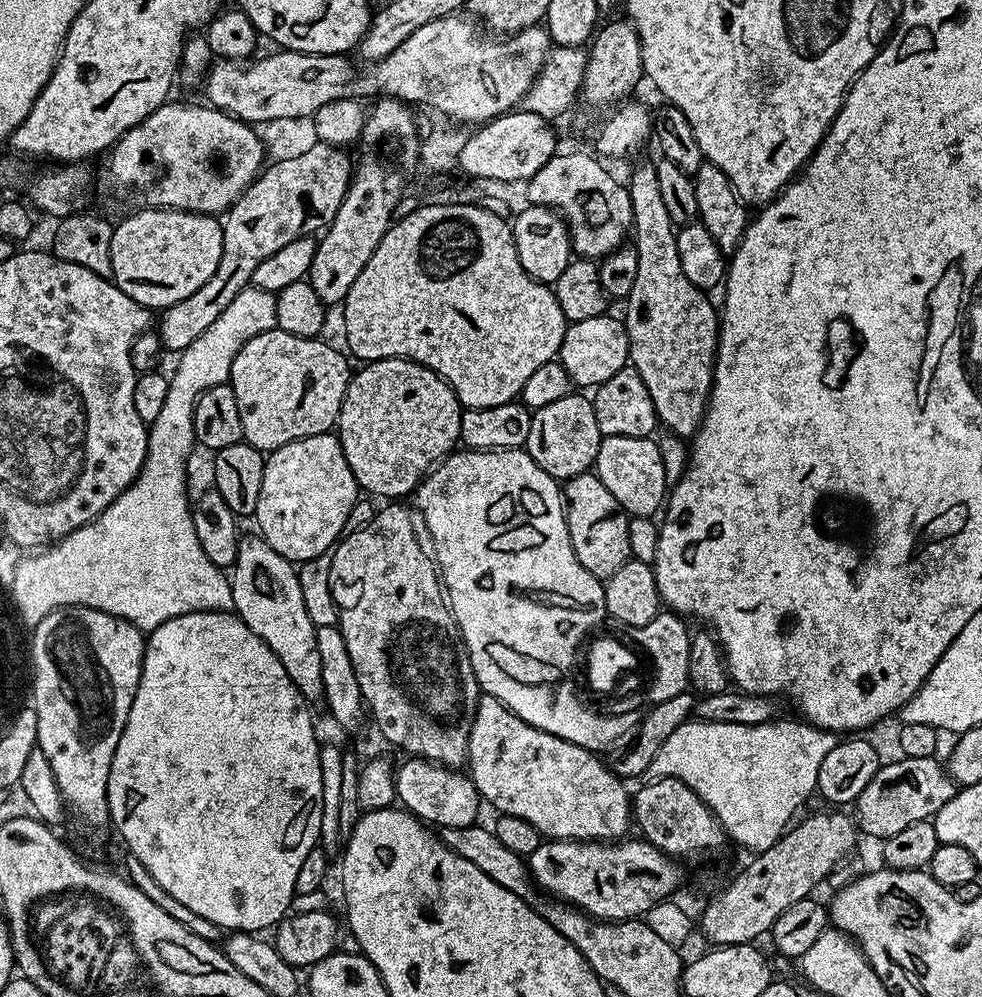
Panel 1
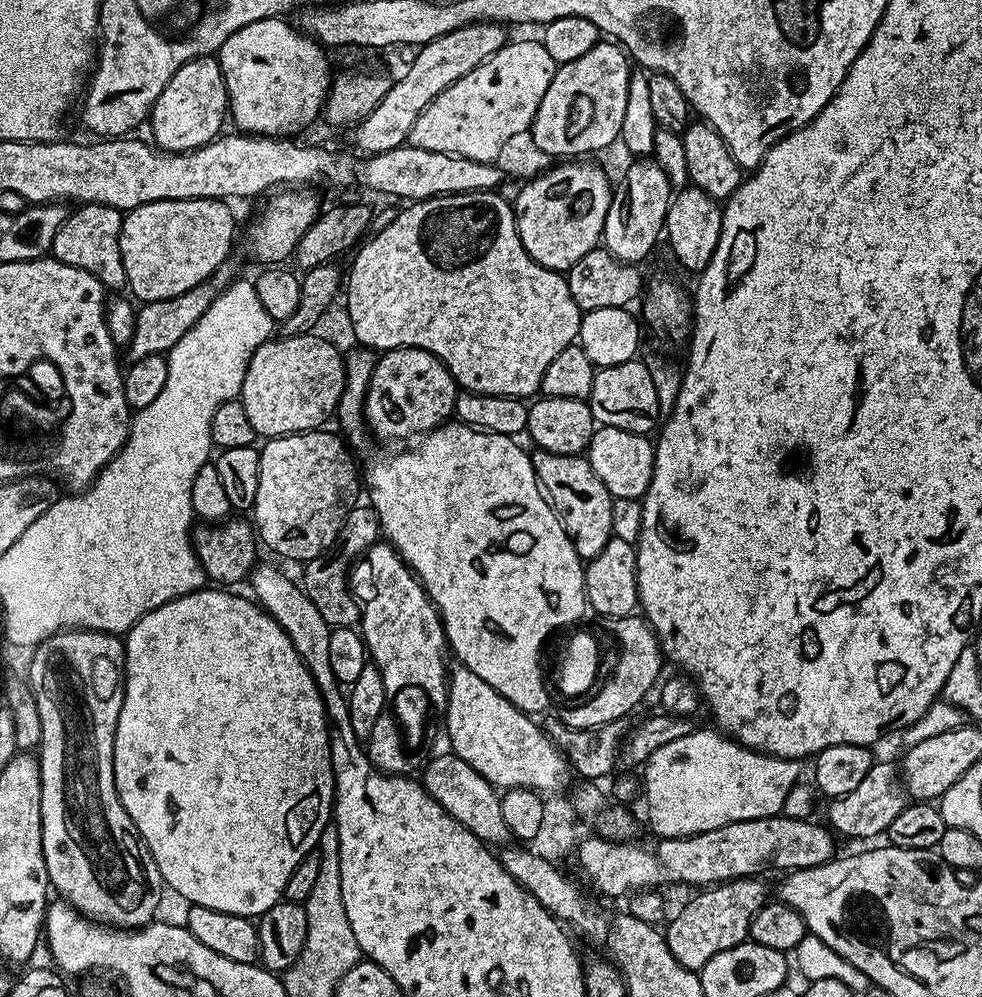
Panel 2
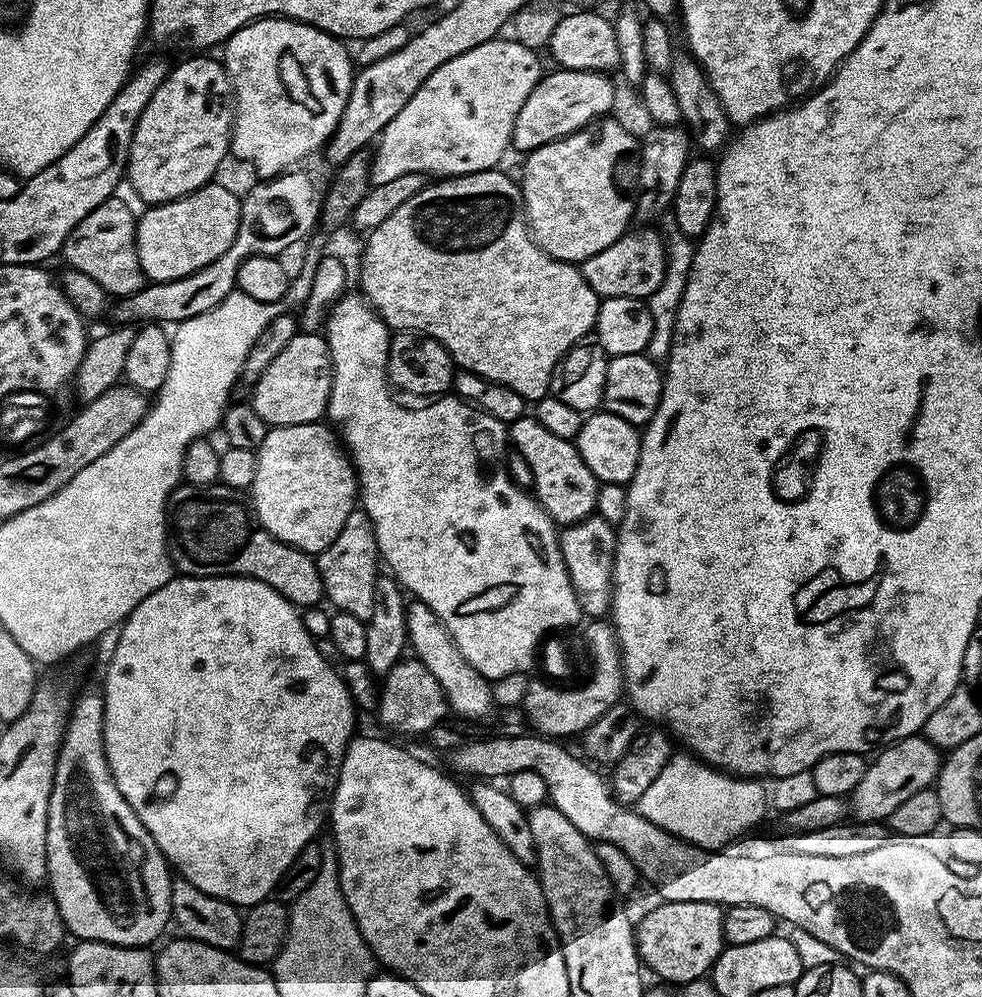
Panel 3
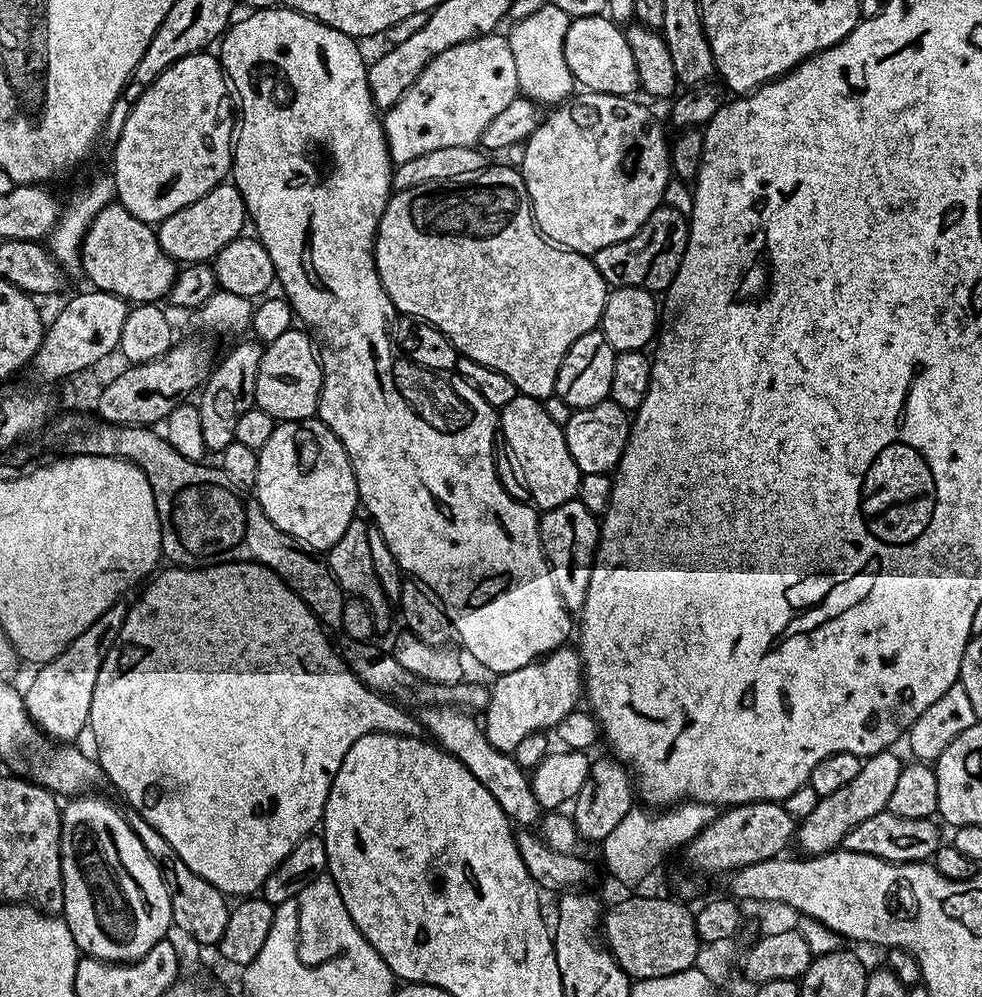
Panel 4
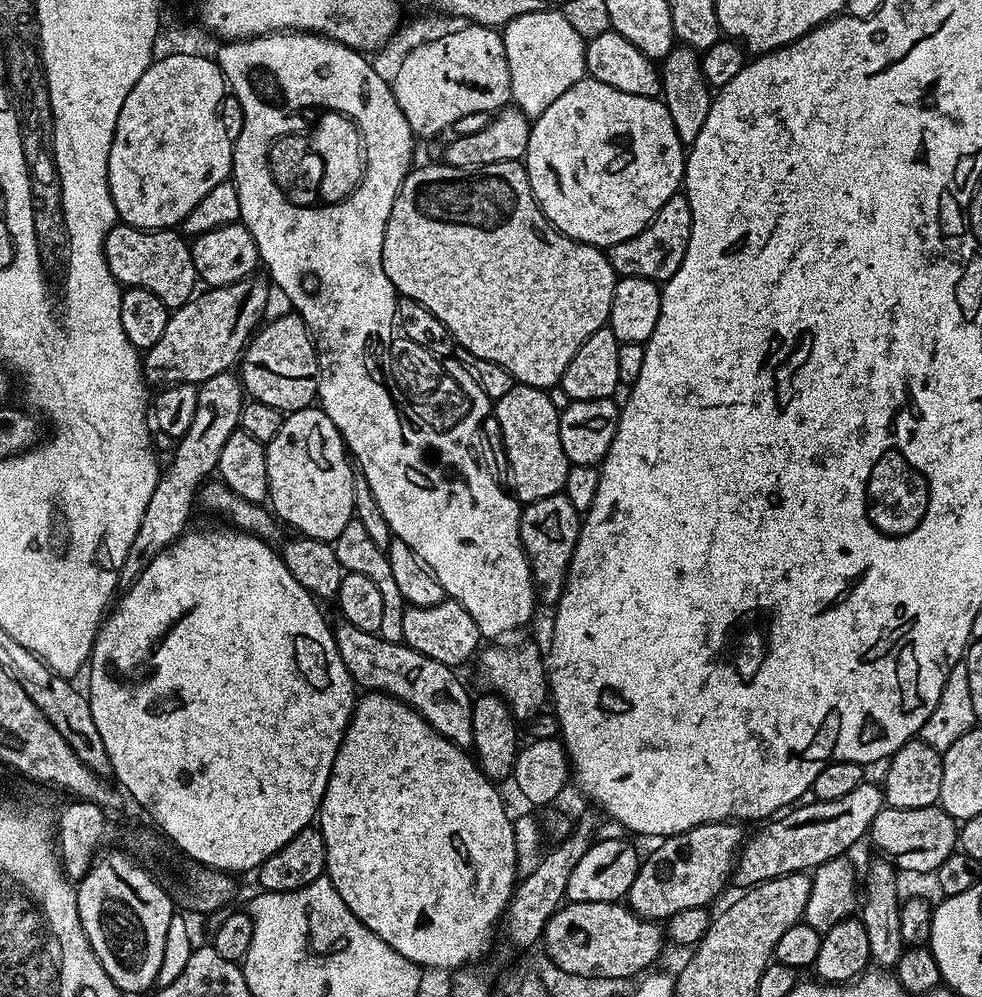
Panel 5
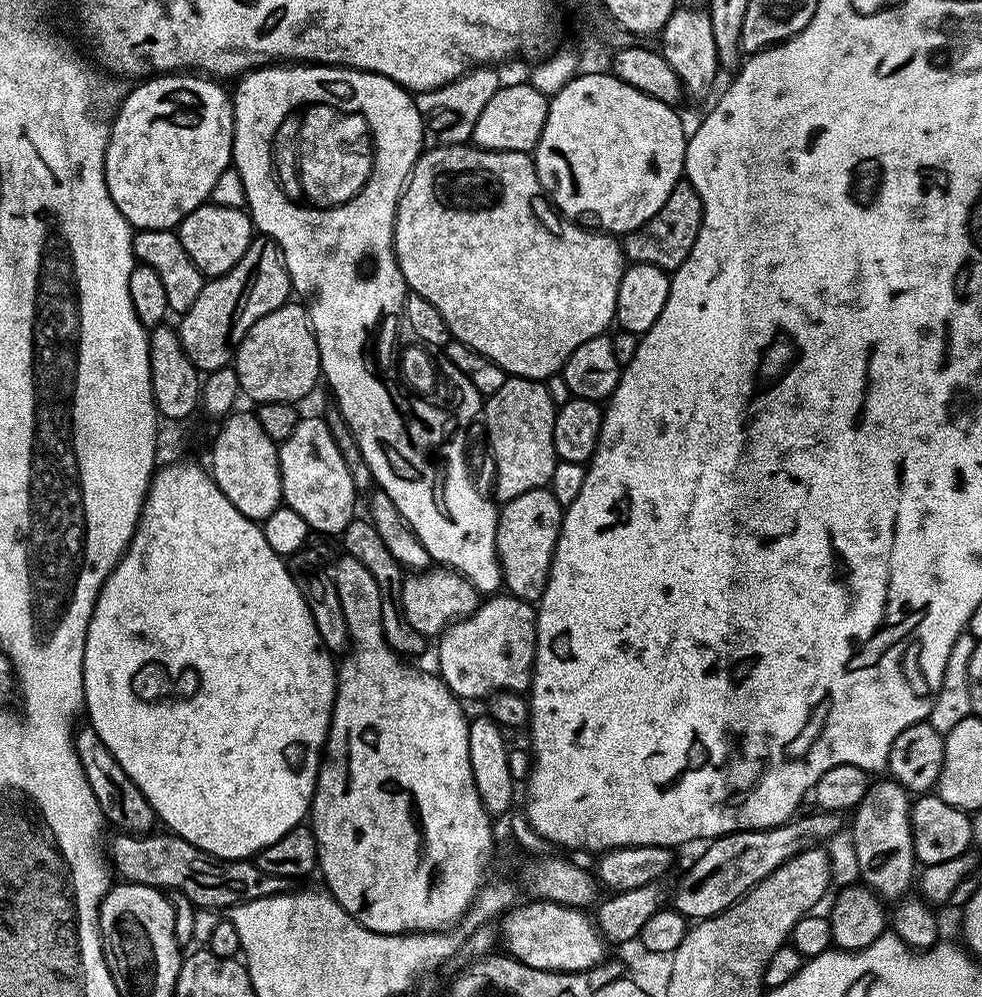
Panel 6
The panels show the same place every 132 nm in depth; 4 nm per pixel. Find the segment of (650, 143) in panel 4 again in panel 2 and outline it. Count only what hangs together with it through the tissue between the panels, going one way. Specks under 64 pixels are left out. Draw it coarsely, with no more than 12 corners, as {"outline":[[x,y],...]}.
{"outline":[[560,162],[514,199],[518,238],[567,273],[601,243],[614,184]]}

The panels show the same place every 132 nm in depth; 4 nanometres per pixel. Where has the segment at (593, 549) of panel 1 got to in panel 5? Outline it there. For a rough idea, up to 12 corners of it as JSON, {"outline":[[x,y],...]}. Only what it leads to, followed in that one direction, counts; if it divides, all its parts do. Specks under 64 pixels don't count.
{"outline":[[547,391],[495,401],[511,495],[563,493],[570,465]]}

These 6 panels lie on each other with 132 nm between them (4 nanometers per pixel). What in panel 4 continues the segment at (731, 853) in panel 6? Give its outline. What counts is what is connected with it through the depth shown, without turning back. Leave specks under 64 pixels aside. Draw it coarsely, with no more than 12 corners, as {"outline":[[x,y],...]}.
{"outline":[[895,751],[864,760],[854,782],[819,797],[798,824],[801,853],[839,849],[885,811],[898,786]]}

